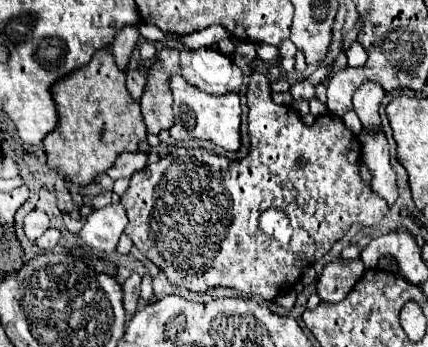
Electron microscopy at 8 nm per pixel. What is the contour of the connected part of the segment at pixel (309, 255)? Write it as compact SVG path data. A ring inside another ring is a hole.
M253 73L249 79L247 107L251 141L251 153L247 157L229 161L209 149L175 147L157 163L133 173L129 189L121 197L129 217L125 233L149 261L167 273L171 285L191 291L207 291L209 287L225 285L241 293L275 299L281 289L295 285L305 267L321 259L353 223L377 225L389 211L389 205L361 181L357 169L361 143L345 127L341 117L327 113L307 127L291 105L277 105L271 99L271 81L263 73ZM267 209L281 209L289 217L293 237L287 245L281 245L261 231L259 217Z

